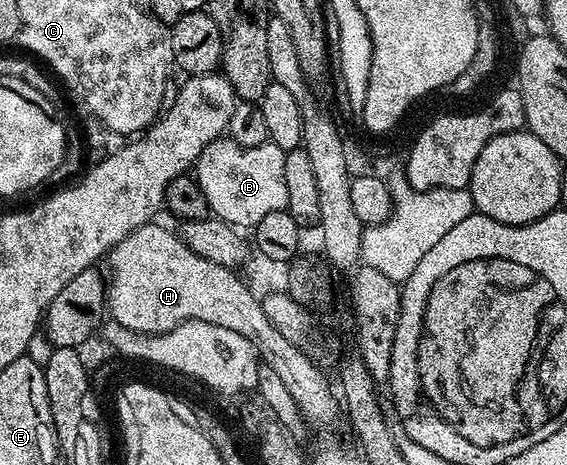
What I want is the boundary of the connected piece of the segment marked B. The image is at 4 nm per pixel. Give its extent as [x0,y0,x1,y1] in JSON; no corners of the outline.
[195,138,286,230]

